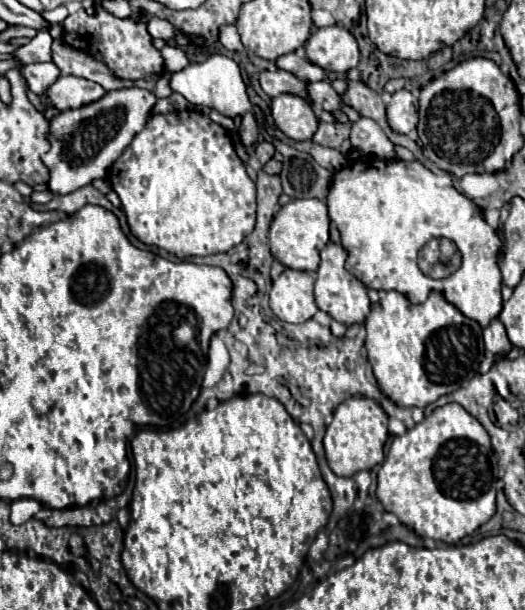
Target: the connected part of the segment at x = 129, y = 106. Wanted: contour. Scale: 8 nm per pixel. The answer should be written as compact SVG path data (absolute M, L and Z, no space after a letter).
M119 89L109 91L101 101L83 105L79 109L61 111L51 119L49 143L51 149L41 157L51 171L49 189L57 195L67 195L93 179L107 177L111 165L123 153L123 149L133 141L133 137L145 127L157 97L145 93L145 89Z

